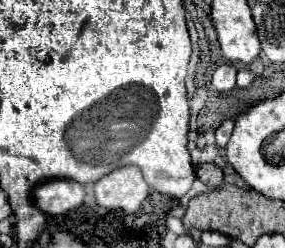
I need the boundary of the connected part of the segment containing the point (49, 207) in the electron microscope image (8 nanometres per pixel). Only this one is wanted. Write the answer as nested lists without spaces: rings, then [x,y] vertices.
[[[65,179],[42,182],[32,192],[36,206],[49,215],[63,215],[71,209],[81,207],[83,197],[83,185]]]

